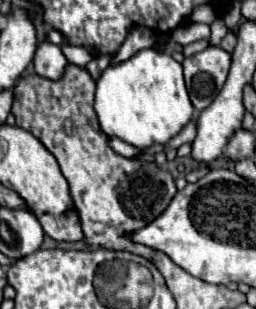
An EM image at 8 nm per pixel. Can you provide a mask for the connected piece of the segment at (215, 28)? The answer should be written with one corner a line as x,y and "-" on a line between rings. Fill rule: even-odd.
217,17
215,21
210,25
210,28
210,46
219,46
221,40
226,36
229,29
226,27
221,17

